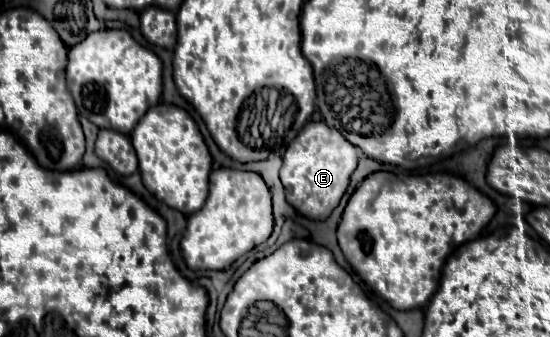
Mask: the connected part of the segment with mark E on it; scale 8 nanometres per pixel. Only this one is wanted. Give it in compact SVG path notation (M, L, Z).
M308 122L284 152L280 180L286 188L288 204L310 220L326 220L346 194L358 158L356 146L352 146L338 130L332 130L326 122Z

